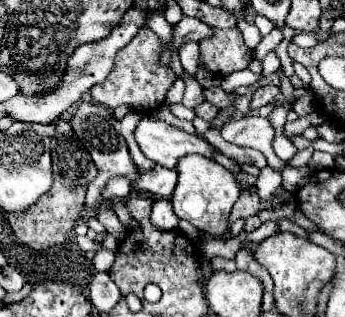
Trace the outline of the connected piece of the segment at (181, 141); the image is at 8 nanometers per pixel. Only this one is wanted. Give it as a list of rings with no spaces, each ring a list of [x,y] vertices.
[[[143,118],[135,128],[135,140],[145,158],[165,168],[175,168],[181,156],[195,152],[211,158],[213,152],[213,146],[205,138],[197,134],[187,134],[171,124],[149,118]]]

